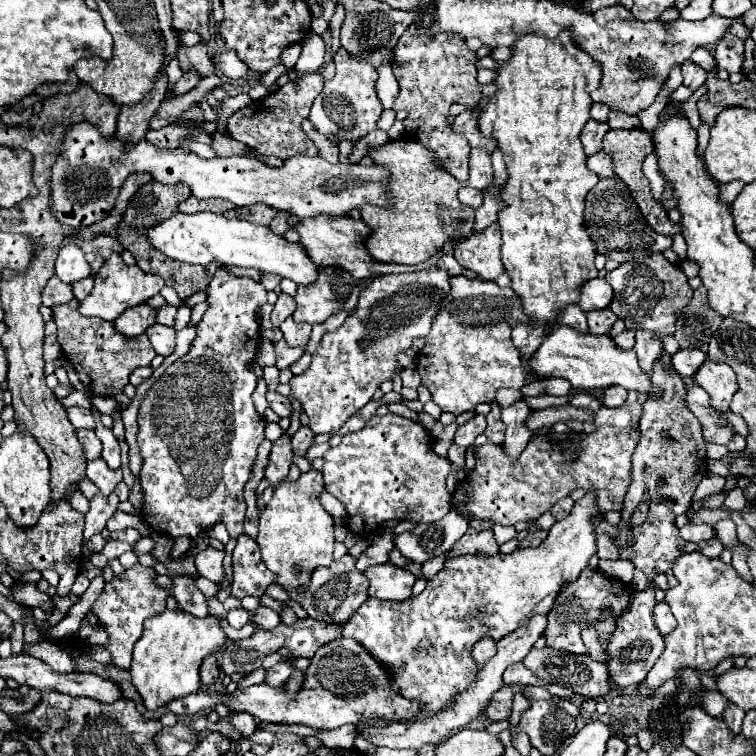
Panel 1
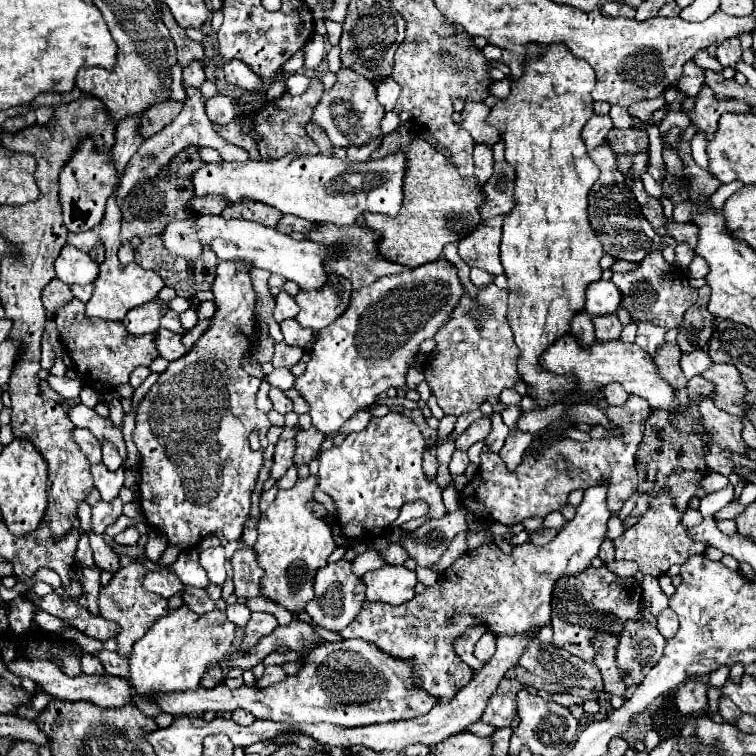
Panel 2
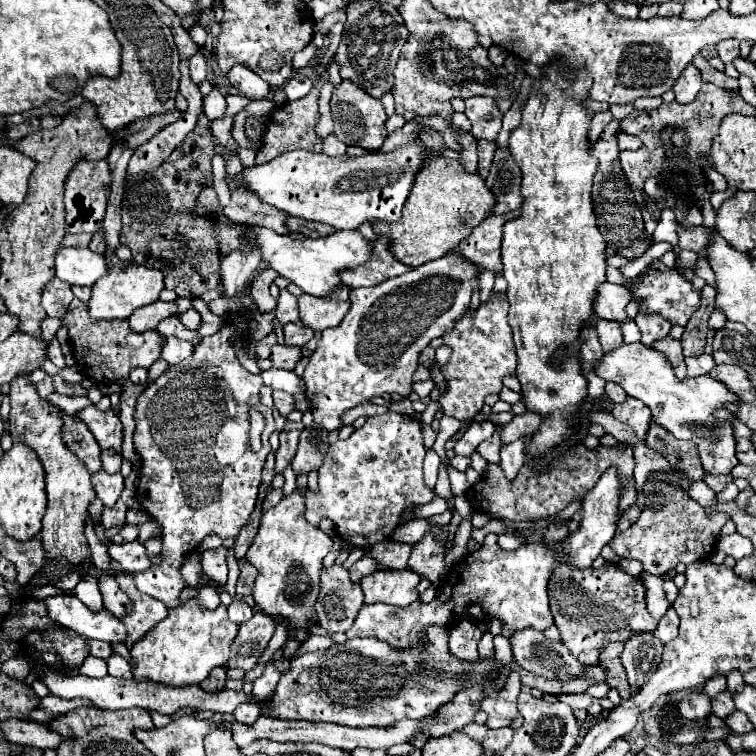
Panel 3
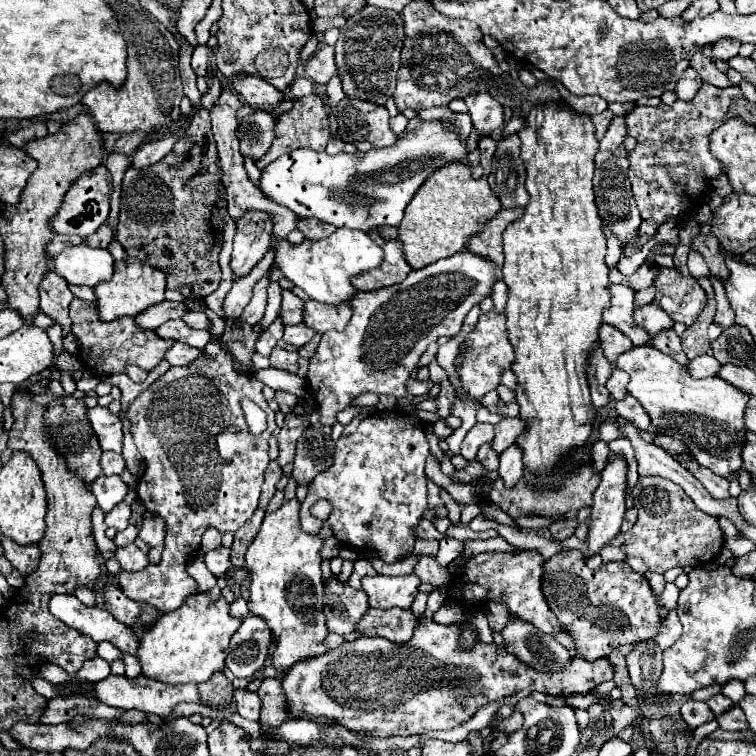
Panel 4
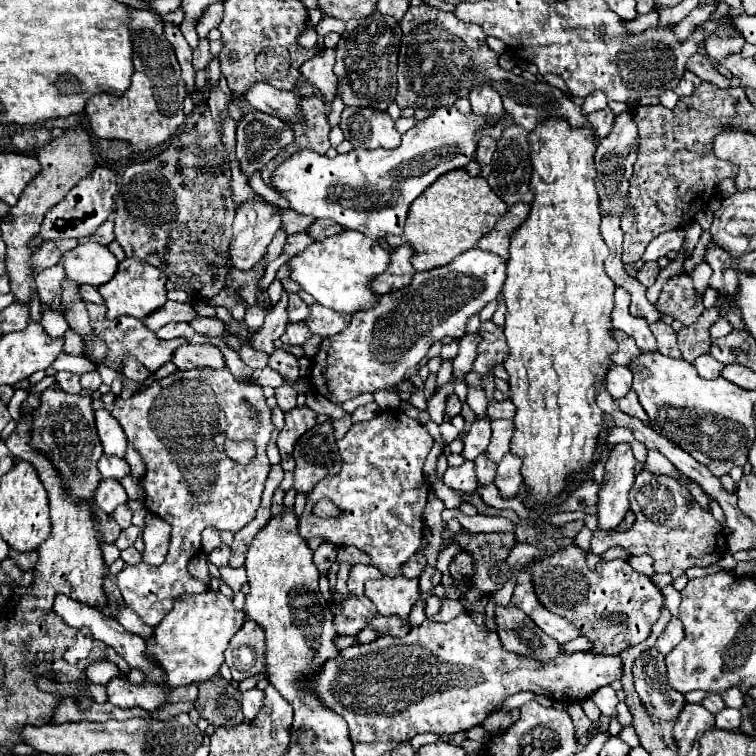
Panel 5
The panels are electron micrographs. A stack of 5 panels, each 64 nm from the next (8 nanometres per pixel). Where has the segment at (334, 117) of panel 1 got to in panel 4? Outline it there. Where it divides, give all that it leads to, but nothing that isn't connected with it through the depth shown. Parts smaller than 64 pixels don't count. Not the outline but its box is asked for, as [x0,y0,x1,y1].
[336,96,396,150]

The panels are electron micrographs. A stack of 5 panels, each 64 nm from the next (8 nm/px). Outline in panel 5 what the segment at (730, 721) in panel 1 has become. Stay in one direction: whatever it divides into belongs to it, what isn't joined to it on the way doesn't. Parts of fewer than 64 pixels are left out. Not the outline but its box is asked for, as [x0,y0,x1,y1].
[702,694,726,714]

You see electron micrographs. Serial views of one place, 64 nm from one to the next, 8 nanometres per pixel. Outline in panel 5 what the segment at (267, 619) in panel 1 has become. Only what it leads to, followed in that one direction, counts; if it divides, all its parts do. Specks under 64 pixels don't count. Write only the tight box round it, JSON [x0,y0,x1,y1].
[226,620,264,682]

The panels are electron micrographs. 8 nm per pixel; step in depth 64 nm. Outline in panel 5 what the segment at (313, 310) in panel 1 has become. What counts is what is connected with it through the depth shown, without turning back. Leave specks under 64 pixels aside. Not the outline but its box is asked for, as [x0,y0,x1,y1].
[306,304,350,338]

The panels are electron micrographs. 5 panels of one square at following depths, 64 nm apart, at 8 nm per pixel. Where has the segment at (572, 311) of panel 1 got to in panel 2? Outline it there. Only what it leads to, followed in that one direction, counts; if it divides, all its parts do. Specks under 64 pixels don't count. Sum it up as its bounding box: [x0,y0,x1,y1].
[570,312,594,344]

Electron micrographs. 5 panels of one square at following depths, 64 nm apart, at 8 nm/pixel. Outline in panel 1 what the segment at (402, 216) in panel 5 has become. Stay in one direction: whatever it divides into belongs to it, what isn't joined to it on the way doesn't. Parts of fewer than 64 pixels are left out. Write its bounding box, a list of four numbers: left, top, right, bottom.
[50,122,392,228]

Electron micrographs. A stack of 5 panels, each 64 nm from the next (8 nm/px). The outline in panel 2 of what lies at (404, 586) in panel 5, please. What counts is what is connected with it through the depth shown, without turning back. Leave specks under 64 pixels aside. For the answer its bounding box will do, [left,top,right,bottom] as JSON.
[362,564,416,606]

